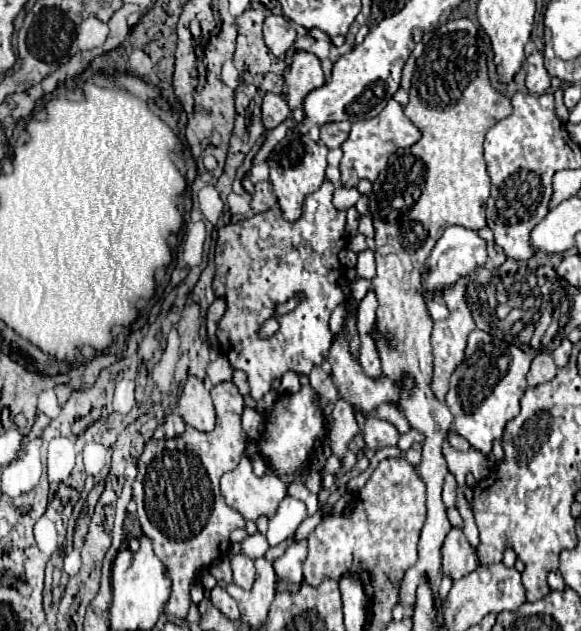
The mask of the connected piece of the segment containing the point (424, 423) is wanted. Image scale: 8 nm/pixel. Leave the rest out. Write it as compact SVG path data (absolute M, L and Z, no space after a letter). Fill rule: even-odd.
M457 18L457 20L449 20L449 22L445 22L443 26L439 26L437 30L435 30L435 34L433 34L433 38L429 40L429 44L425 46L425 52L417 58L417 66L415 66L415 72L413 72L413 82L411 82L411 92L409 92L409 104L403 108L405 110L405 116L421 130L421 140L417 142L417 144L413 144L411 148L407 148L407 150L399 150L399 156L397 154L393 154L391 158L389 158L389 164L387 164L387 178L385 178L385 182L383 182L383 186L379 188L379 190L375 190L375 184L373 184L373 190L371 190L371 200L369 200L369 210L371 210L371 218L373 218L373 226L375 226L375 266L377 266L377 276L369 282L369 280L357 280L353 286L351 286L351 294L357 298L357 300L361 300L365 294L367 294L367 290L369 288L373 288L375 290L375 294L377 294L377 302L379 302L379 308L377 308L377 318L379 318L379 330L381 332L389 332L389 334L393 334L393 340L379 340L377 344L379 344L379 358L381 358L381 364L383 364L383 374L387 376L387 378L391 378L397 386L399 386L399 402L397 402L397 408L399 408L399 412L407 418L407 422L409 422L409 426L413 428L413 430L417 430L417 432L421 432L423 436L425 436L425 440L423 440L423 452L421 452L421 462L415 466L415 472L419 474L419 478L425 482L425 486L427 486L427 518L425 518L425 524L423 524L423 530L421 530L421 538L419 538L419 560L415 562L415 566L413 568L409 568L407 570L407 574L405 574L405 578L403 578L403 584L401 584L401 604L403 604L403 608L413 608L415 606L415 594L417 594L417 588L419 588L419 584L423 584L423 578L427 578L431 584L437 580L437 576L439 576L439 568L441 568L441 544L443 544L443 540L445 540L445 536L447 536L447 532L451 530L451 524L449 524L449 520L447 520L447 508L443 506L443 500L441 500L441 488L443 488L443 480L445 480L445 474L449 472L447 470L447 462L445 462L445 458L443 458L443 452L441 452L441 448L443 448L443 440L445 440L445 436L447 436L447 432L449 432L449 426L451 426L451 422L453 422L453 414L447 410L447 406L443 404L443 402L439 402L437 398L435 398L435 394L433 394L433 390L431 390L431 362L433 362L433 354L431 354L431 316L429 316L429 312L427 312L427 306L425 306L425 300L423 300L423 296L421 296L421 270L423 270L423 266L425 266L425 260L427 260L427 256L429 256L429 252L433 250L433 246L435 246L435 242L439 240L439 236L443 234L443 230L445 230L445 226L453 226L453 224L457 224L457 226L465 226L465 228L471 228L471 230L481 230L481 228L485 228L487 226L487 222L485 222L485 202L487 202L487 198L489 198L489 174L487 174L487 164L483 162L483 140L485 140L485 134L487 134L487 130L495 124L495 122L499 122L499 120L503 120L505 116L509 116L511 114L511 102L505 98L505 96L501 96L493 86L491 86L491 82L489 82L489 76L487 76L487 36L483 36L483 32L481 32L481 42L479 42L479 28L469 20L469 18ZM471 70L475 70L475 76L473 78L469 78L469 76L465 76L465 74L471 74ZM457 82L469 82L467 84L467 88L463 90L463 94L461 94L461 100L457 102ZM415 224L421 224L421 230L415 230ZM405 378L411 378L413 380L413 388L411 390L407 390L405 388Z

